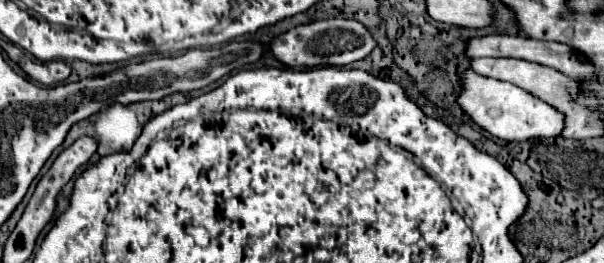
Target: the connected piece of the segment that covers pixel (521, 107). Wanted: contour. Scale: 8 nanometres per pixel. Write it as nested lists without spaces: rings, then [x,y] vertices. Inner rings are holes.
[[[466,70],[462,76],[462,92],[458,96],[458,104],[464,108],[470,118],[488,130],[492,136],[498,136],[502,140],[528,140],[528,138],[550,138],[560,136],[564,118],[562,112],[558,112],[554,106],[546,104],[544,100],[538,100],[538,96],[530,96],[530,92],[510,84],[500,82],[494,78],[480,76],[472,70]]]

